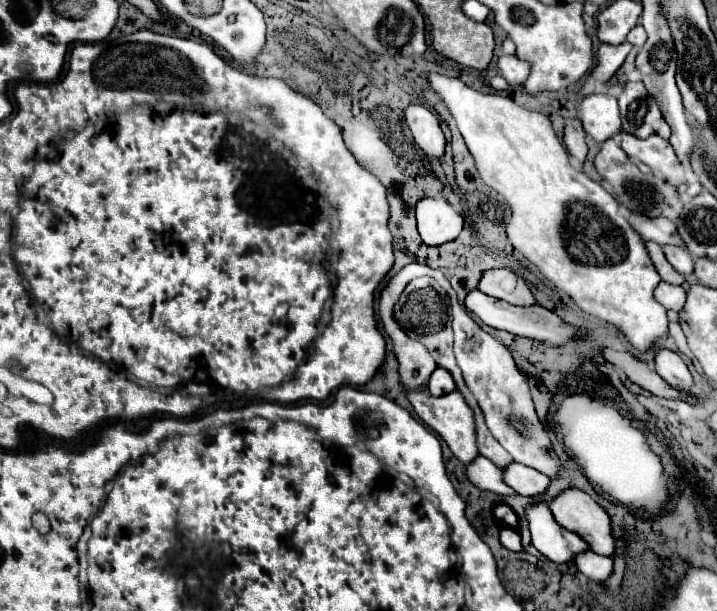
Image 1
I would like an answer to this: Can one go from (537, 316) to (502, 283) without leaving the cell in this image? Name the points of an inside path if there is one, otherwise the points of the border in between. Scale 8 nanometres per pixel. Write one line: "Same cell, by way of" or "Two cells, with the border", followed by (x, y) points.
Two cells, with the border (478, 289), (488, 296), (493, 296), (516, 306), (528, 307), (537, 305)

